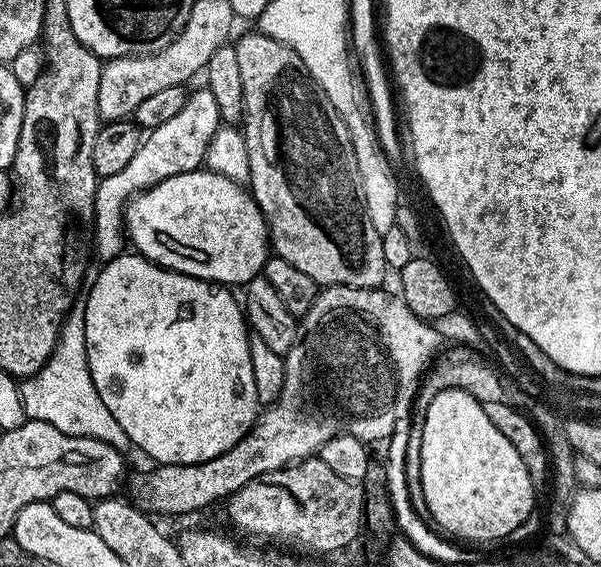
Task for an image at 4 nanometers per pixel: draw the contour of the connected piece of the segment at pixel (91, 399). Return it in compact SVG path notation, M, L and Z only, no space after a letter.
M76 303L61 325L60 336L48 360L39 373L20 383L22 404L27 420L43 420L68 435L103 440L112 446L123 448L129 437L120 427L99 396L91 380L86 348L86 320L84 303Z

